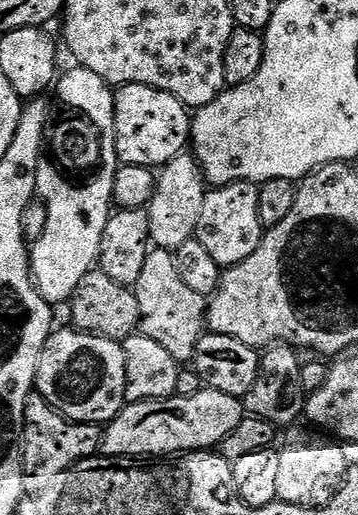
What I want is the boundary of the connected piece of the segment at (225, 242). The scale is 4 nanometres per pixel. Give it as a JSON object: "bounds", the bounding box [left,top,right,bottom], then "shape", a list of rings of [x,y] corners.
{"bounds":[194,183,266,269],"shape":[[[228,183],[224,187],[212,187],[205,194],[202,201],[202,214],[198,217],[194,238],[202,241],[202,245],[210,253],[210,257],[214,257],[214,261],[218,261],[218,265],[222,269],[246,261],[246,257],[250,257],[250,253],[254,253],[254,249],[258,249],[258,245],[264,239],[266,228],[260,224],[258,217],[259,192],[260,188],[255,183]]]}

